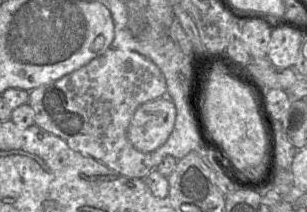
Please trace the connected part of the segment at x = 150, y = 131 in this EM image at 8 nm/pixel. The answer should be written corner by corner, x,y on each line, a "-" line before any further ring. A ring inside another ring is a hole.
167,96
143,103
133,114
127,138
137,150
151,153
169,138
176,115
176,107

